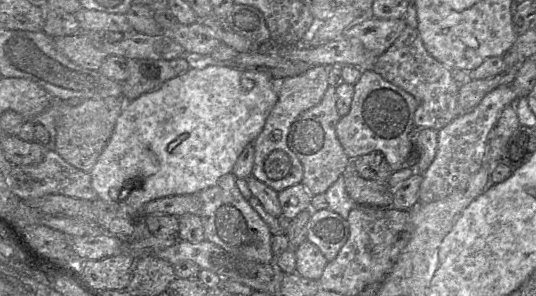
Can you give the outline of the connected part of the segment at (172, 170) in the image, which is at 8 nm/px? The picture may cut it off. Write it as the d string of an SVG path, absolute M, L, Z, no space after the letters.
M214 64L203 67L191 67L185 73L164 82L159 88L145 93L138 98L125 101L122 113L118 117L110 140L97 162L90 172L92 186L98 194L98 198L105 202L114 202L117 195L121 195L121 200L126 200L126 204L119 204L119 207L128 214L140 214L143 206L153 200L180 195L198 195L199 192L213 187L220 177L231 173L239 155L262 131L266 119L278 101L278 94L273 86L273 78L265 72L237 70L232 67L222 67Z

